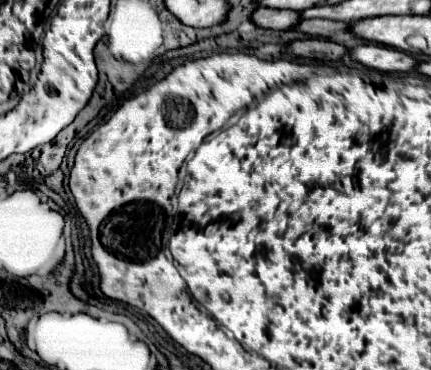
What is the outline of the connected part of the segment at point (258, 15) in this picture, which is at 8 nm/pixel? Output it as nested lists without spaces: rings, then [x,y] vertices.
[[[255,8],[249,14],[249,20],[257,24],[259,28],[289,30],[293,24],[297,24],[299,16],[297,12],[285,12],[285,10],[275,10],[275,8]]]

